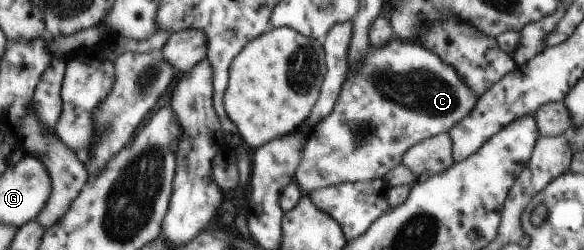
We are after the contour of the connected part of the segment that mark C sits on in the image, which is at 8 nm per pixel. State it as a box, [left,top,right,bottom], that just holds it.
[293,36,477,195]

